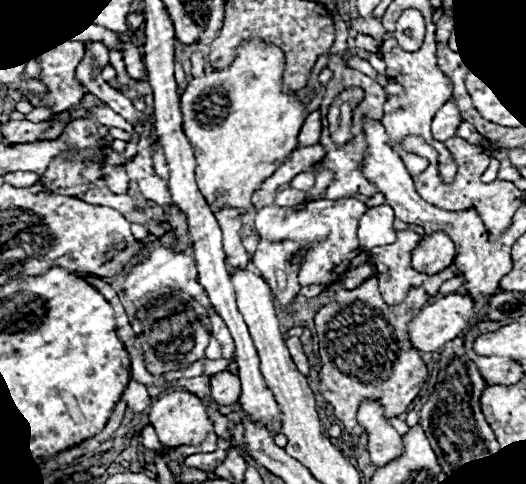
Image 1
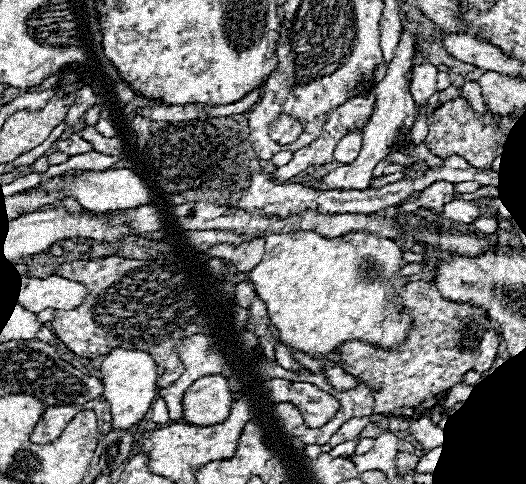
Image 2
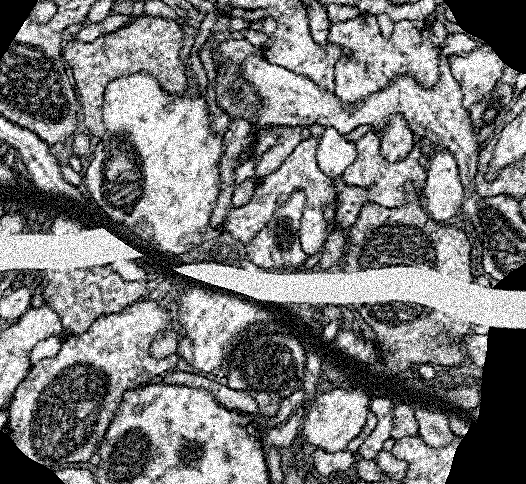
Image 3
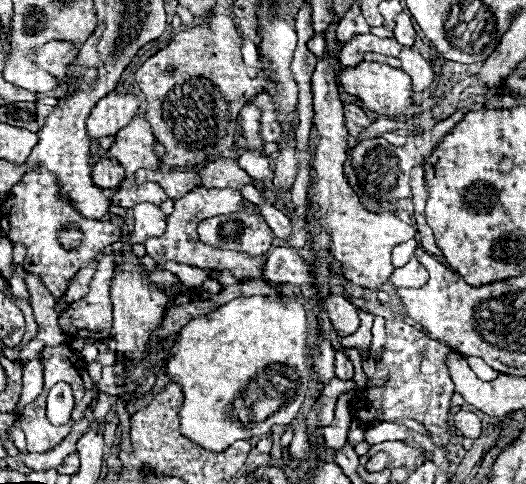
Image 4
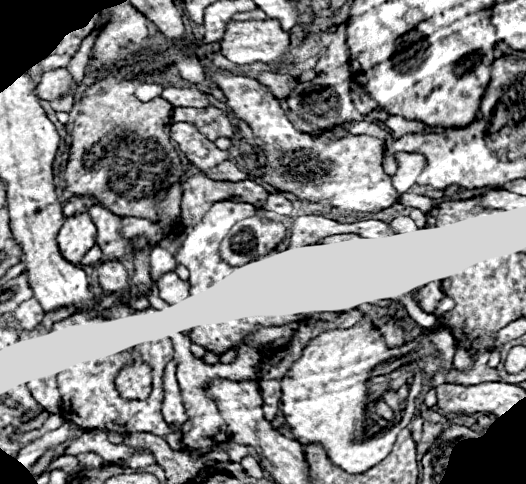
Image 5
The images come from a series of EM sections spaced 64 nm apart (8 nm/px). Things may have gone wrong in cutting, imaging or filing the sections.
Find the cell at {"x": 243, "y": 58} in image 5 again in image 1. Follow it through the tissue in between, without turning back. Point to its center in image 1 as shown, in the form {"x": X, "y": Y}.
{"x": 178, "y": 418}

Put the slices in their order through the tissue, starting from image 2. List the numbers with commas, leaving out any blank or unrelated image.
2, 1, 3, 4, 5

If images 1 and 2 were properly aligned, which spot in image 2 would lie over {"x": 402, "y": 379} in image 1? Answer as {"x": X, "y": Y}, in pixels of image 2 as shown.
{"x": 84, "y": 333}

